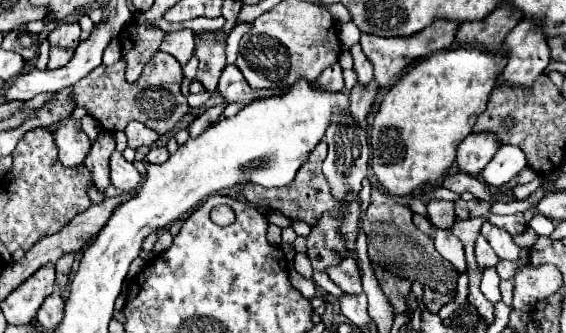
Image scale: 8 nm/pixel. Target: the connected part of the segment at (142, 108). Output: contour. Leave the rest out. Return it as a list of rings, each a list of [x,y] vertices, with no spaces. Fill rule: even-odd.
[[[156,52],[152,60],[144,66],[142,76],[134,84],[126,82],[124,62],[120,60],[114,66],[98,66],[84,80],[80,80],[72,88],[72,100],[76,106],[88,110],[88,114],[96,118],[102,130],[106,132],[124,130],[128,122],[140,120],[158,134],[166,134],[188,112],[188,102],[180,92],[182,78],[182,66],[172,60],[172,56],[168,56],[166,52]]]

